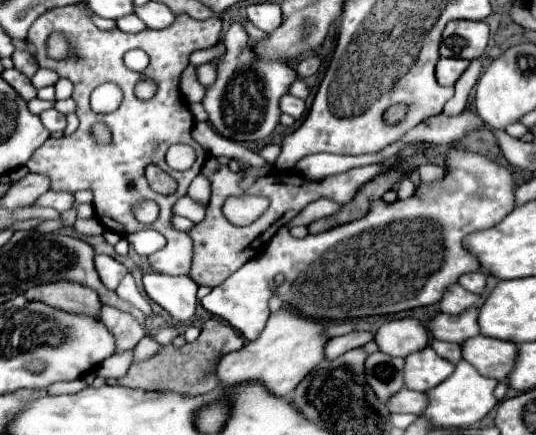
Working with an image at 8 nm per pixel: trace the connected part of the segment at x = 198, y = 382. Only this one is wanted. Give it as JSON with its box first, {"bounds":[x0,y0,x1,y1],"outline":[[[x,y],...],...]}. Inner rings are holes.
{"bounds":[118,319,244,395],"outline":[[[210,319],[204,323],[204,329],[200,337],[194,343],[186,343],[184,347],[174,347],[174,345],[162,345],[160,351],[148,359],[148,375],[146,373],[146,361],[132,363],[128,373],[118,379],[120,385],[134,387],[134,389],[148,389],[148,391],[174,391],[180,395],[204,395],[220,385],[216,379],[216,363],[222,355],[230,351],[238,351],[244,345],[244,337],[232,329],[226,321],[222,319]]]}

